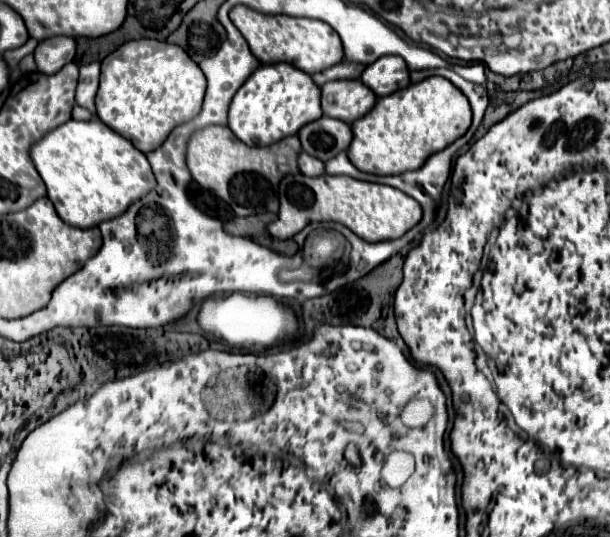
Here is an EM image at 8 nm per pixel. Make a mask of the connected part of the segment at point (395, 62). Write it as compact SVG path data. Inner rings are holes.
M386 55L368 65L362 73L362 83L368 85L378 97L390 95L398 89L408 87L410 77L408 77L408 67L404 59L396 55Z

